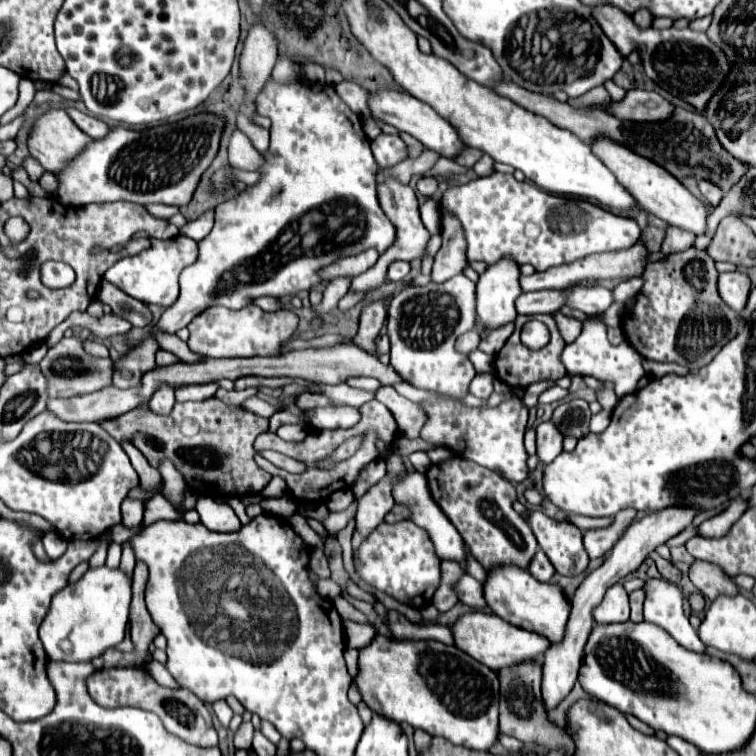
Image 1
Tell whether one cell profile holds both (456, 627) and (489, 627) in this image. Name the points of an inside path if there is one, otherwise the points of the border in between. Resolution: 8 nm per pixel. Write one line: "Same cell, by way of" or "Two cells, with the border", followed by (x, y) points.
Same cell, by way of (472, 618)

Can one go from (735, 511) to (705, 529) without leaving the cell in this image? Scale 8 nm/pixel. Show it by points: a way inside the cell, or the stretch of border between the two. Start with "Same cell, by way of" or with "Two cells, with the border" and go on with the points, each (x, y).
Same cell, by way of (720, 523)

